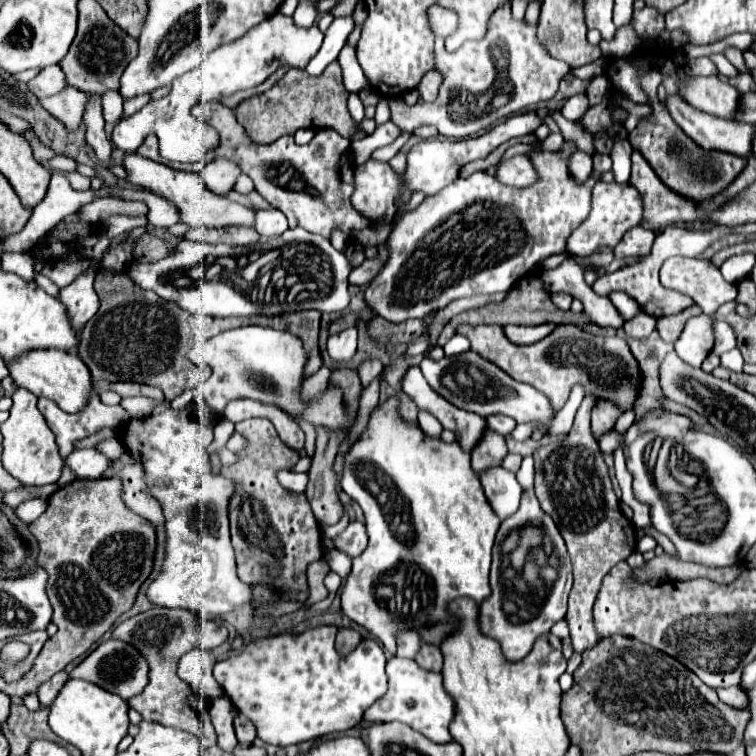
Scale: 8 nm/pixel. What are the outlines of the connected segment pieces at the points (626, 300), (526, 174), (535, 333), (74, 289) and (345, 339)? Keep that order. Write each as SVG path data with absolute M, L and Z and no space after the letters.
M611 292L611 294L609 294L609 300L615 304L617 310L621 310L619 314L621 314L625 320L633 318L633 316L639 312L639 304L633 302L631 296L625 296L623 292Z
M517 154L505 162L499 164L497 172L495 172L495 178L501 180L505 186L531 186L535 184L535 178L537 178L537 170L533 166L533 162L529 160L527 154Z
M539 324L539 326L505 326L505 336L511 338L511 342L515 344L533 344L541 338L545 338L551 330L555 328L555 324Z
M81 274L75 282L61 288L61 294L59 294L59 300L67 306L73 328L77 332L99 308L99 296L93 290L93 280L95 280L95 274Z
M347 328L341 334L329 336L327 352L335 362L349 362L357 352L357 330Z

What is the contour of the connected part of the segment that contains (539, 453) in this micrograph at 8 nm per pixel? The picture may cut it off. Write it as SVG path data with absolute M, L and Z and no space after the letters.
M585 396L577 410L573 430L563 440L551 442L533 452L535 494L541 502L541 508L553 518L561 536L565 538L573 562L575 582L569 594L569 610L565 620L569 624L569 636L577 654L583 654L599 642L599 636L591 626L591 608L601 588L601 580L613 568L613 564L627 560L637 546L635 526L619 510L619 500L611 488L607 464L603 462L599 444L589 430L593 406L595 398Z

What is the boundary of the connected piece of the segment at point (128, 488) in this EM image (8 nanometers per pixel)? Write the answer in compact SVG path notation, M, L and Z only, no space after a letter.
M141 464L125 466L115 476L119 476L123 480L125 504L133 512L147 518L155 528L159 528L165 522L165 514L161 512L161 504L157 504L157 500L153 500L153 496L147 496L149 492L145 492L145 472L143 472Z

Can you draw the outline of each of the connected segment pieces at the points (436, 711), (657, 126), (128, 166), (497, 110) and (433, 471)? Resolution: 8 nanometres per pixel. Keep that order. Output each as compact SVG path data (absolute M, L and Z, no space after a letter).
M391 658L387 662L387 676L389 676L389 690L381 696L373 706L369 706L363 714L367 722L403 722L409 724L413 730L425 734L433 742L451 742L449 724L455 716L455 702L449 692L443 688L441 674L423 670L417 666L415 660L407 658Z
M649 72L641 84L651 98L653 114L649 118L639 120L637 128L629 132L631 146L645 156L645 160L651 164L657 176L675 192L689 196L693 200L705 200L713 194L719 194L743 170L747 160L725 152L705 152L697 144L693 144L693 140L673 122L669 112L657 100L657 88L661 84L661 76L657 72Z
M127 154L123 166L129 172L127 180L131 184L147 188L147 190L151 190L155 194L161 194L163 198L171 200L175 204L175 208L179 210L179 214L181 214L181 222L189 224L191 228L197 228L201 224L207 226L207 228L227 228L227 226L253 228L253 220L255 220L255 210L253 208L209 192L209 188L205 188L205 184L201 182L201 178L195 172L173 170L173 168L169 168L165 164L153 162L149 158L139 156L139 154Z
M503 6L491 16L489 32L481 42L467 42L451 54L443 46L435 46L437 70L445 76L437 100L407 106L401 98L389 98L391 120L401 130L431 124L437 126L441 136L469 138L515 112L551 100L571 68L561 60L553 60L545 48L539 46L535 30L535 26L527 26L523 20L513 20L511 8Z
M389 398L373 410L367 430L345 456L341 488L363 508L369 534L369 546L361 556L353 558L353 570L341 594L341 610L369 630L387 652L395 652L399 632L421 630L439 622L457 622L459 618L449 610L449 602L455 598L465 596L481 604L491 596L491 548L501 522L471 470L471 458L457 442L445 444L425 436L421 428L401 422L397 398Z

